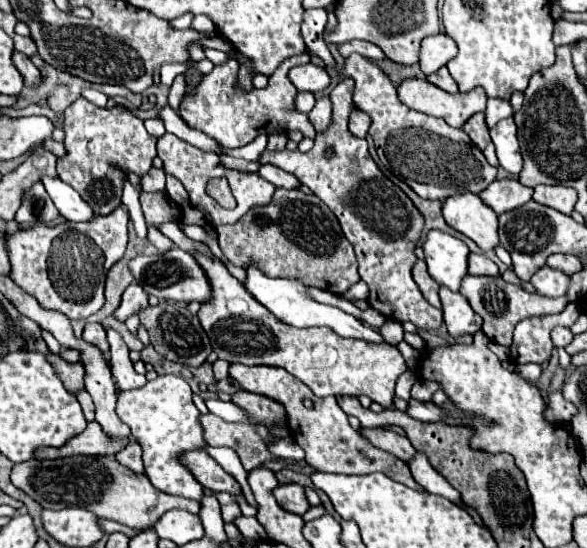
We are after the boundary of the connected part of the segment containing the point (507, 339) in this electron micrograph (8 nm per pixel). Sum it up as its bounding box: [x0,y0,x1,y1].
[460,276,570,346]

